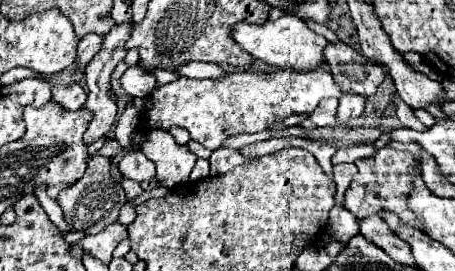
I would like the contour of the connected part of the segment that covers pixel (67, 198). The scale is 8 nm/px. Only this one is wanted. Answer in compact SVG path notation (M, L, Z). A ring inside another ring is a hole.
M99 155L91 157L85 175L75 185L59 191L57 203L61 205L65 221L69 223L71 231L83 231L85 235L95 235L103 231L107 225L117 221L119 209L123 207L127 197L123 187L117 181L113 181L109 167L111 167L111 161L107 157L99 157Z

